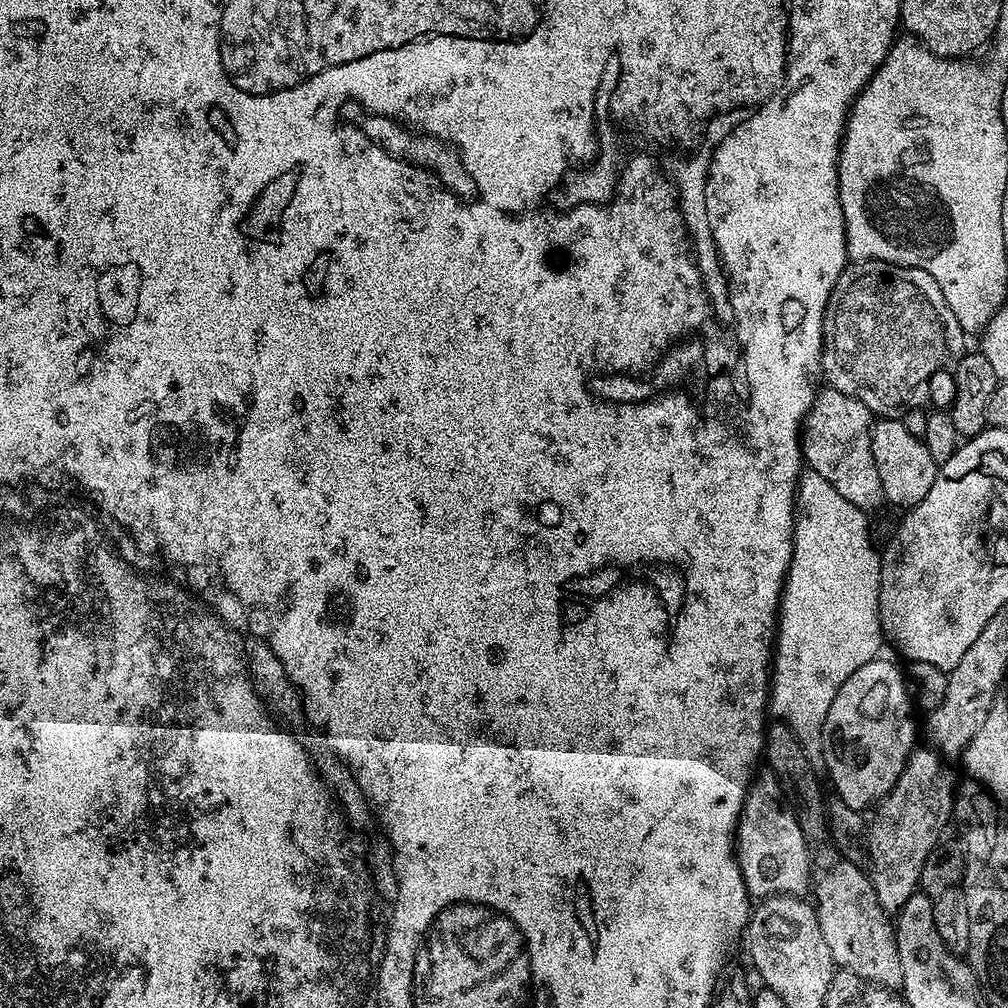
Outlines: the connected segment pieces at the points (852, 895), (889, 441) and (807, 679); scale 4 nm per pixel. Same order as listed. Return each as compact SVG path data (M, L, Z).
M841 858L835 861L824 870L819 869L812 880L816 917L833 965L881 988L899 989L902 986L901 956L891 917L878 902L871 877L857 864Z
M880 418L873 423L872 453L878 466L878 478L882 478L884 499L889 505L897 504L900 510L907 510L926 498L930 486L934 486L938 465L930 458L930 450L926 450L923 439L906 430L903 419Z
M811 470L801 471L799 481L796 486L796 497L794 503L794 527L792 529L792 561L788 566L788 572L784 575L784 591L780 597L780 610L778 613L778 631L774 641L774 655L770 665L770 712L773 717L782 718L783 723L794 730L794 738L802 746L806 758L810 762L813 772L820 774L825 771L824 767L824 739L822 730L826 722L826 714L830 714L830 706L846 678L858 670L866 662L877 659L881 655L880 643L885 643L886 637L884 629L880 627L880 558L881 553L878 548L872 545L872 540L868 537L868 516L865 509L854 506L854 502L846 502L822 474Z

